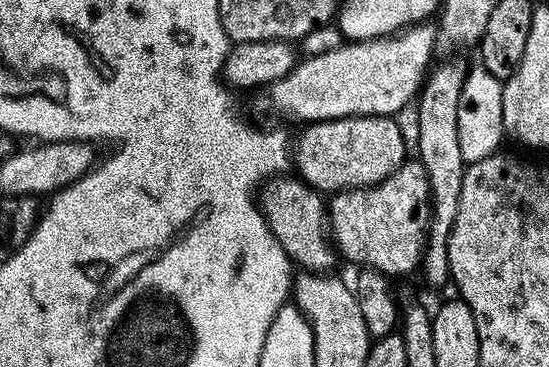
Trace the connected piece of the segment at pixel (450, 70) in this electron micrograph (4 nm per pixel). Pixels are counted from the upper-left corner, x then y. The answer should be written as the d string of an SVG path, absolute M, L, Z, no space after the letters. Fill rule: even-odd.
M445 59L430 68L416 98L417 105L417 153L429 180L429 204L431 220L425 251L421 254L420 272L425 272L429 285L449 285L449 236L459 211L459 191L463 191L463 175L467 162L459 147L459 99L470 66L461 59Z

